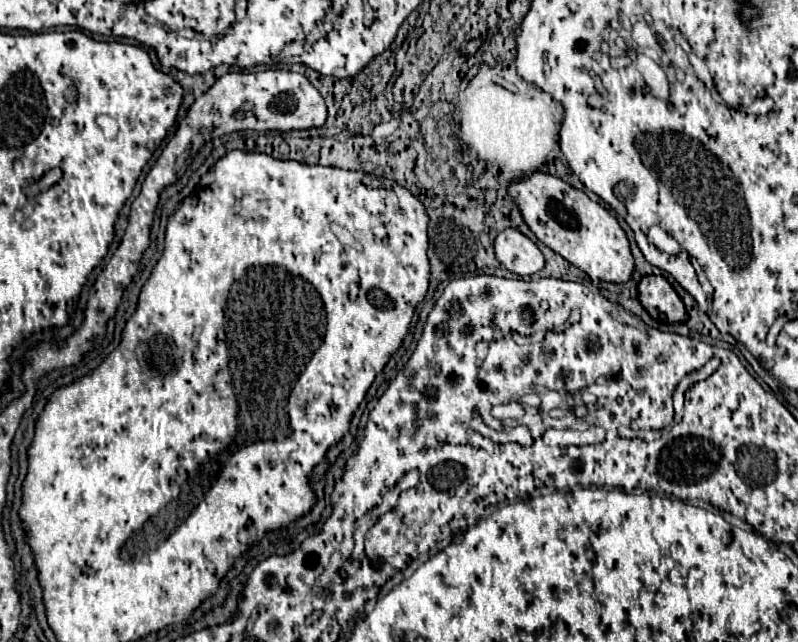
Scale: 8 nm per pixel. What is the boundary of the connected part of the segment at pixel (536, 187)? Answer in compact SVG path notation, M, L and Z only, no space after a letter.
M535 172L529 178L515 180L509 186L509 194L535 236L567 262L587 272L591 280L615 284L631 280L635 260L625 230L619 226L615 216L611 216L599 202L593 202L585 192L569 186L557 176Z

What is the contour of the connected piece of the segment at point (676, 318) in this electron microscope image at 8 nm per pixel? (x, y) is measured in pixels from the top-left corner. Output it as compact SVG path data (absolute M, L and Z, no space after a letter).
M643 276L639 282L639 300L649 316L657 322L675 324L687 320L679 294L663 276Z

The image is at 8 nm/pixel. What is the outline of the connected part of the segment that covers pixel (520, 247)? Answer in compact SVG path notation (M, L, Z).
M505 228L495 238L497 260L519 276L531 276L545 266L545 258L535 242L515 228Z

